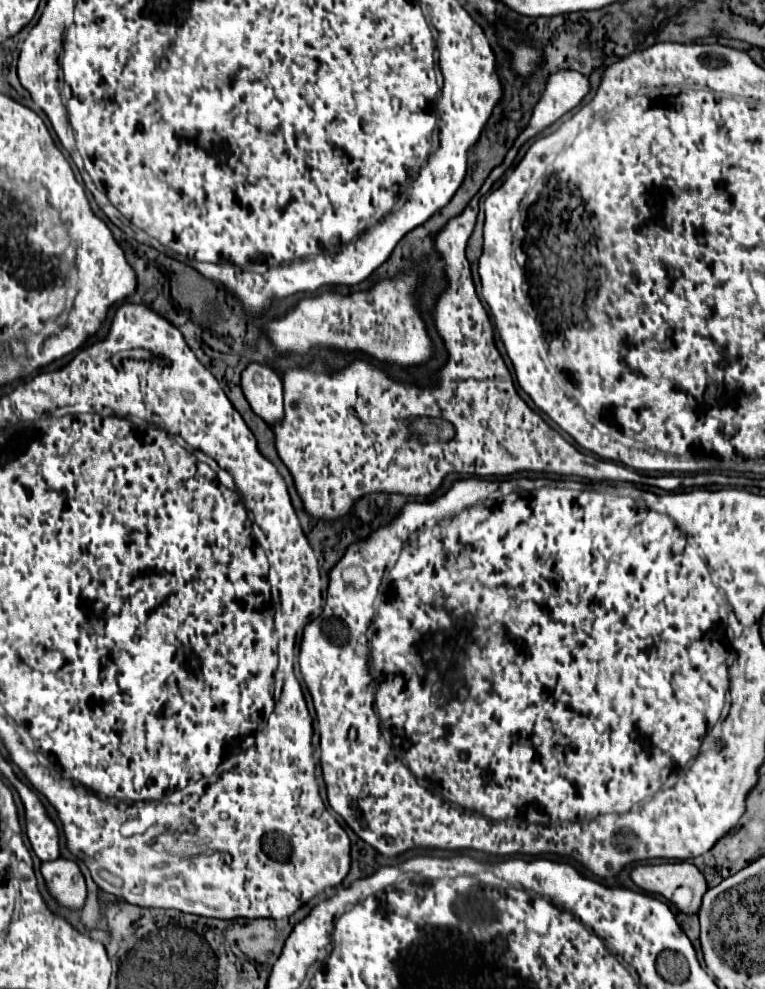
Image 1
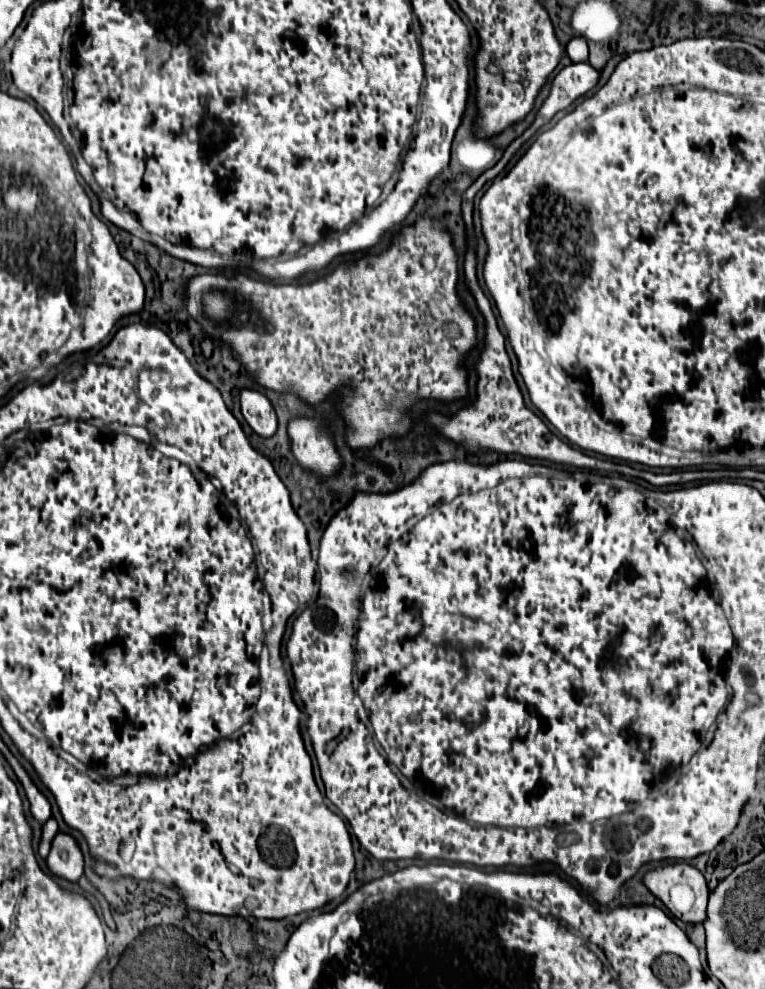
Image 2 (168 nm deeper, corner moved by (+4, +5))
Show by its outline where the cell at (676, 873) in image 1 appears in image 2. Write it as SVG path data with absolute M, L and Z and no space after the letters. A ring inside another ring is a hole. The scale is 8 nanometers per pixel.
M676 862L676 864L664 864L660 868L654 868L650 872L644 874L642 878L644 886L656 896L660 898L670 910L672 910L672 904L670 904L670 888L674 884L688 884L694 894L696 894L696 900L692 904L692 910L682 914L682 912L674 912L672 914L684 922L704 922L706 920L706 902L708 902L708 886L706 886L706 880L704 876L700 874L698 868L686 864L686 862Z

